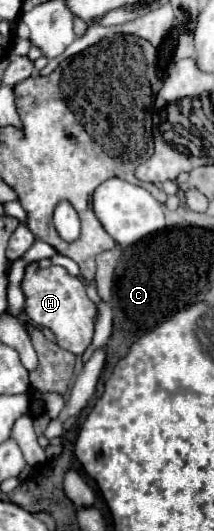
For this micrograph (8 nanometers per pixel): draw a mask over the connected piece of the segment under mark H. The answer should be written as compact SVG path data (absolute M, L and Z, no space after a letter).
M33 261L25 267L21 289L25 295L25 313L29 321L37 327L53 331L59 347L71 351L73 355L83 355L83 351L91 345L93 339L93 325L97 311L95 303L85 293L85 281L81 277L71 275L65 267L51 265L43 269L39 267L37 261Z

